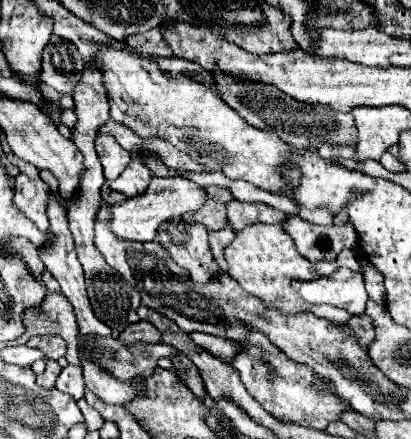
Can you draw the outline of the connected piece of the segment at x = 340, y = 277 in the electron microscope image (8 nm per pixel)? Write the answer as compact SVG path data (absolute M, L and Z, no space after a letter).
M344 267L334 271L332 275L324 275L312 281L294 279L292 287L308 303L334 305L346 309L350 315L364 313L368 299L362 273L354 273Z

